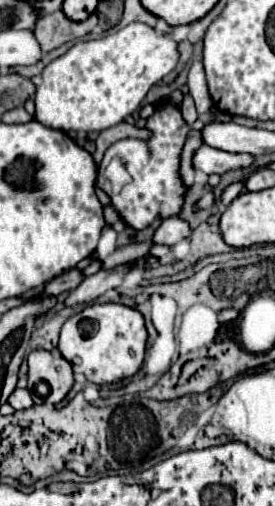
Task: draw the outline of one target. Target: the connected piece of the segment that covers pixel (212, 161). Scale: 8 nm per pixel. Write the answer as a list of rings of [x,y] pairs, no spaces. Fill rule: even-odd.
[[[203,145],[193,157],[195,169],[201,169],[207,175],[211,175],[211,173],[221,175],[221,173],[233,171],[233,169],[245,169],[245,167],[251,167],[253,161],[255,161],[255,157],[249,153],[225,153],[221,149],[213,149],[209,145]]]

